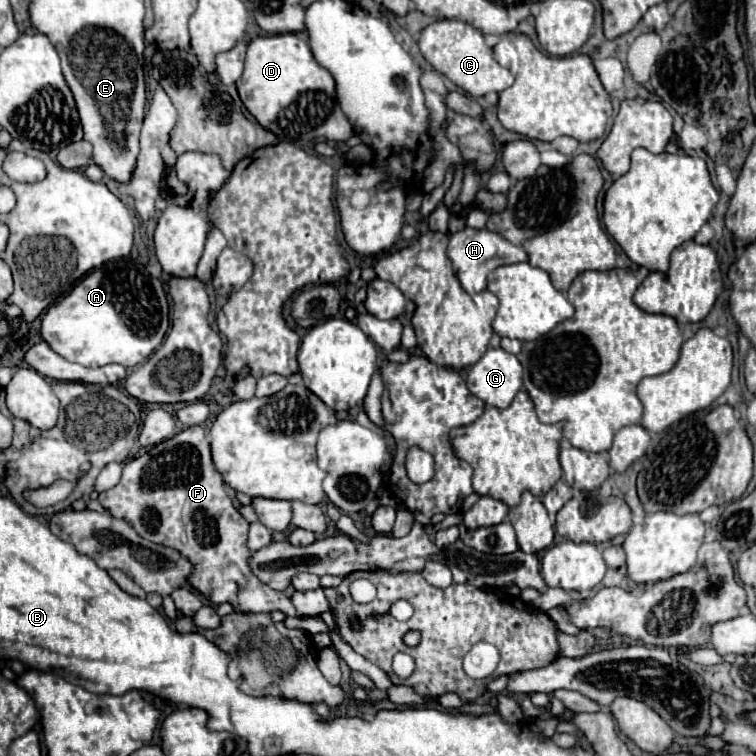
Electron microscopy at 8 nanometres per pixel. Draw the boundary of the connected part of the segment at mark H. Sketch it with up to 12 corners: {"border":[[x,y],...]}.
{"border":[[487,229],[449,235],[447,257],[469,295],[487,275],[527,261],[523,247]]}

